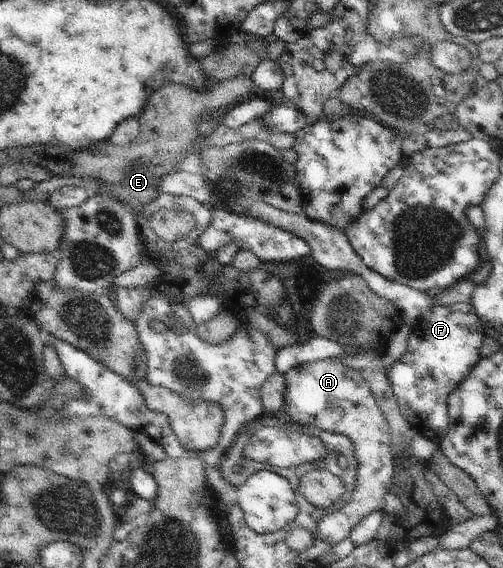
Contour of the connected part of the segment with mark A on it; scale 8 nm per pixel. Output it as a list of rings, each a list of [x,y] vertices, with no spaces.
[[[338,357],[302,363],[285,374],[287,383],[282,414],[292,426],[314,426],[349,437],[357,459],[357,478],[350,502],[324,516],[318,523],[319,536],[338,544],[350,535],[352,527],[372,511],[382,510],[384,497],[393,483],[394,459],[391,454],[392,430],[376,403],[370,384]]]

